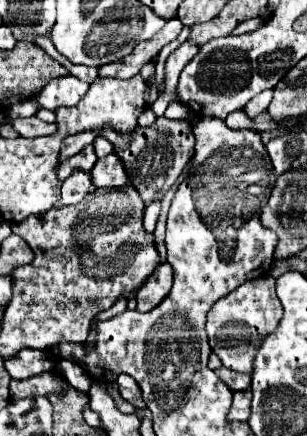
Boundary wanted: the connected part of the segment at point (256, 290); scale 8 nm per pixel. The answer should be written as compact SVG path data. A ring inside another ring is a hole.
M272 275L250 279L230 293L230 297L222 297L222 301L212 305L206 317L206 331L210 347L224 367L246 375L254 371L254 353L258 353L258 345L262 345L266 335L278 329L278 321L282 319L282 303L274 293L274 281L276 279Z

